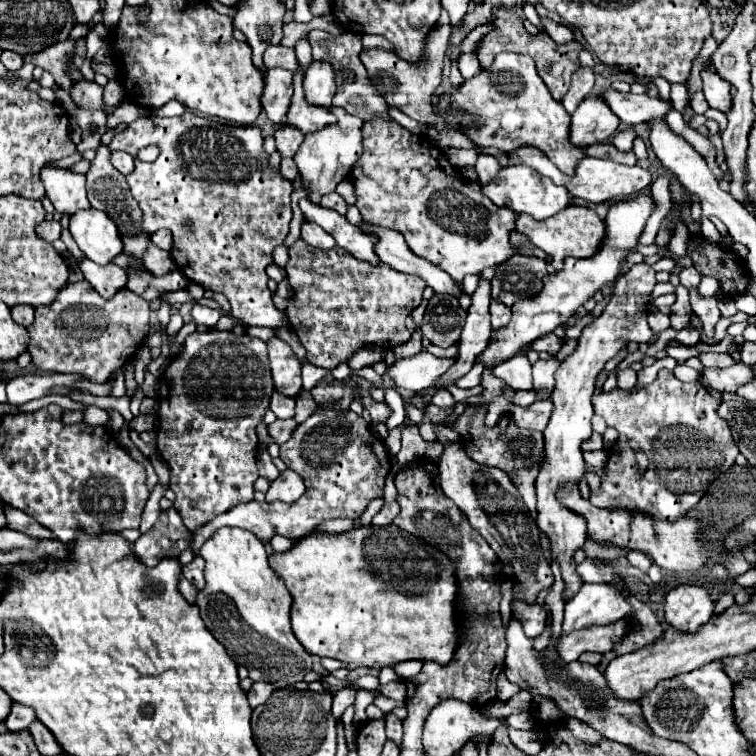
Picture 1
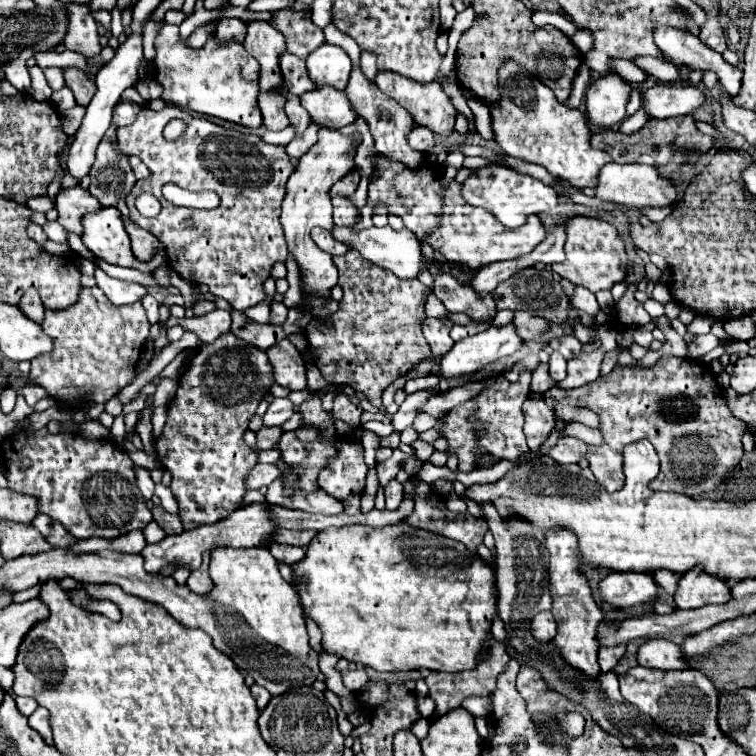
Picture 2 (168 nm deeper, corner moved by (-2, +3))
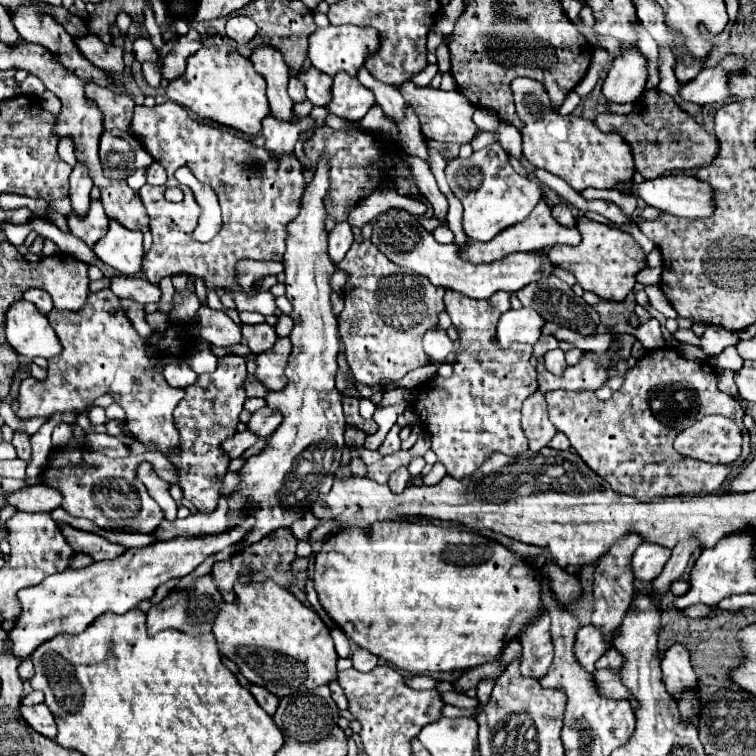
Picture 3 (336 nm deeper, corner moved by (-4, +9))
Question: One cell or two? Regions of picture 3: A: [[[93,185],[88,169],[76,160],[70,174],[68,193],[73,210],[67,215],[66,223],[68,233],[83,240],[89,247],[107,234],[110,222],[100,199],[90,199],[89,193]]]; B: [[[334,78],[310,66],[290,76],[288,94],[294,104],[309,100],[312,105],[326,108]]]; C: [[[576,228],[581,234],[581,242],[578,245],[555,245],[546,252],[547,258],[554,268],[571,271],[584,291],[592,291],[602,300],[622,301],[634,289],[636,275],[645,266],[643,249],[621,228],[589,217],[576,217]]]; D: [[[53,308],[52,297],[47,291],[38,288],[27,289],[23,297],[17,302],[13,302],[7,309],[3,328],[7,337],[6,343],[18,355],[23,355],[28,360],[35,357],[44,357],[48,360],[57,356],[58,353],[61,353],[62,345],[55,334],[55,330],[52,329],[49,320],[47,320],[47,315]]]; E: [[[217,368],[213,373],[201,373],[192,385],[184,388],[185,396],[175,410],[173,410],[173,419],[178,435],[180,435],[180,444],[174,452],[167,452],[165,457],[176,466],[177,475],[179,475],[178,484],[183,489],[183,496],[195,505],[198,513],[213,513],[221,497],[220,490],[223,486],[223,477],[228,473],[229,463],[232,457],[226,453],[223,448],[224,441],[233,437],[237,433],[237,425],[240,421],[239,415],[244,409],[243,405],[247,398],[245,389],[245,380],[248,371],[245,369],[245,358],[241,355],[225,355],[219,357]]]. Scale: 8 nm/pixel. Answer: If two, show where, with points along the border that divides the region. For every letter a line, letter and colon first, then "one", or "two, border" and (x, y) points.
A: two, border (90, 199), (87, 211), (83, 215), (72, 211)
B: two, border (294, 76), (300, 80), (304, 87), (307, 99)
C: one
D: two, border (22, 298), (28, 300), (46, 316)
E: one

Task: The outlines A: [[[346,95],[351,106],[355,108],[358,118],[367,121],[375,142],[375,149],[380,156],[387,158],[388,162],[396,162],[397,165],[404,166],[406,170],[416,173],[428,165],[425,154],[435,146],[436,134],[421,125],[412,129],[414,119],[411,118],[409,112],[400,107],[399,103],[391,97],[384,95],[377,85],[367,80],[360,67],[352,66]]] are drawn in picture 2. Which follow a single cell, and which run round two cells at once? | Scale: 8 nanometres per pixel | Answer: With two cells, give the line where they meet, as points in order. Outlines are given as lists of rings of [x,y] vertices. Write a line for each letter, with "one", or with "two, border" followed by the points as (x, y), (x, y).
A: two, border (412, 129), (407, 135), (406, 142), (413, 149), (420, 150), (424, 154)

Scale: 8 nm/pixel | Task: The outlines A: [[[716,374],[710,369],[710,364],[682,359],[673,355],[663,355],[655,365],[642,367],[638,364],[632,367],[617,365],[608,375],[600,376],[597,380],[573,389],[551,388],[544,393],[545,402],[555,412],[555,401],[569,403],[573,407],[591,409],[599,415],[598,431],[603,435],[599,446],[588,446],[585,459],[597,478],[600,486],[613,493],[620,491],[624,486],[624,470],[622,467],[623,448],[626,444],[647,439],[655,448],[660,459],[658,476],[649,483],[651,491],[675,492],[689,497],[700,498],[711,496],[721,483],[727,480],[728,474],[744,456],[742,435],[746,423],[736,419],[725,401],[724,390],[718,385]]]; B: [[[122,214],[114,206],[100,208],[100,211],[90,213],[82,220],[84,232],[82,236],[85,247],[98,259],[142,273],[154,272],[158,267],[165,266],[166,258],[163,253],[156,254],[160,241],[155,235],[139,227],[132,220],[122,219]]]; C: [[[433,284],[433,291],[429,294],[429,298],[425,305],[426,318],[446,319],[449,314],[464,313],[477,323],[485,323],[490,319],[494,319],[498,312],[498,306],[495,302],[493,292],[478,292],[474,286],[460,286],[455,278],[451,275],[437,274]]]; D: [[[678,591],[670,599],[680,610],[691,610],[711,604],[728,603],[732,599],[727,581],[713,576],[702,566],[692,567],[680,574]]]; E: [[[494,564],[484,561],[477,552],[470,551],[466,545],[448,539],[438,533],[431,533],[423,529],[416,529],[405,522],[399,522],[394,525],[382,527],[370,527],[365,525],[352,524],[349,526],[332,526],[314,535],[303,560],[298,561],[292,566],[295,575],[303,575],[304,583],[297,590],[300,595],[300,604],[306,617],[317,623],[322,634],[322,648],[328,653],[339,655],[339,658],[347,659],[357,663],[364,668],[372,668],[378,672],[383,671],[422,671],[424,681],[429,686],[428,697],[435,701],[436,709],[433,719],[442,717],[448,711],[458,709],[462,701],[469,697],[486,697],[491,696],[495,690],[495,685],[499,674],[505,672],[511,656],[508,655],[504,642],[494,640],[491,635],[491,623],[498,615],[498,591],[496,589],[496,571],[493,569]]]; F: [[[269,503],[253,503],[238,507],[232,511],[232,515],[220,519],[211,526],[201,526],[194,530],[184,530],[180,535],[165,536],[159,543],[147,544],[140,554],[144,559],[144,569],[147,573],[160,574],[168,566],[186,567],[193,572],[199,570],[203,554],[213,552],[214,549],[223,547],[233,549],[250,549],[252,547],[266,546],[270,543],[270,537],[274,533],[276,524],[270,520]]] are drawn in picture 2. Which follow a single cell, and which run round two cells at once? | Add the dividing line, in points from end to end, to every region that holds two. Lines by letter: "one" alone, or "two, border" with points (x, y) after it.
A: one
B: two, border (122, 219), (133, 253), (139, 259), (146, 261), (151, 259), (155, 253)
C: two, border (433, 291), (433, 295), (444, 306), (448, 314)
D: one
E: two, border (491, 637), (487, 641), (485, 656), (471, 669), (456, 672), (428, 669), (422, 671)
F: one

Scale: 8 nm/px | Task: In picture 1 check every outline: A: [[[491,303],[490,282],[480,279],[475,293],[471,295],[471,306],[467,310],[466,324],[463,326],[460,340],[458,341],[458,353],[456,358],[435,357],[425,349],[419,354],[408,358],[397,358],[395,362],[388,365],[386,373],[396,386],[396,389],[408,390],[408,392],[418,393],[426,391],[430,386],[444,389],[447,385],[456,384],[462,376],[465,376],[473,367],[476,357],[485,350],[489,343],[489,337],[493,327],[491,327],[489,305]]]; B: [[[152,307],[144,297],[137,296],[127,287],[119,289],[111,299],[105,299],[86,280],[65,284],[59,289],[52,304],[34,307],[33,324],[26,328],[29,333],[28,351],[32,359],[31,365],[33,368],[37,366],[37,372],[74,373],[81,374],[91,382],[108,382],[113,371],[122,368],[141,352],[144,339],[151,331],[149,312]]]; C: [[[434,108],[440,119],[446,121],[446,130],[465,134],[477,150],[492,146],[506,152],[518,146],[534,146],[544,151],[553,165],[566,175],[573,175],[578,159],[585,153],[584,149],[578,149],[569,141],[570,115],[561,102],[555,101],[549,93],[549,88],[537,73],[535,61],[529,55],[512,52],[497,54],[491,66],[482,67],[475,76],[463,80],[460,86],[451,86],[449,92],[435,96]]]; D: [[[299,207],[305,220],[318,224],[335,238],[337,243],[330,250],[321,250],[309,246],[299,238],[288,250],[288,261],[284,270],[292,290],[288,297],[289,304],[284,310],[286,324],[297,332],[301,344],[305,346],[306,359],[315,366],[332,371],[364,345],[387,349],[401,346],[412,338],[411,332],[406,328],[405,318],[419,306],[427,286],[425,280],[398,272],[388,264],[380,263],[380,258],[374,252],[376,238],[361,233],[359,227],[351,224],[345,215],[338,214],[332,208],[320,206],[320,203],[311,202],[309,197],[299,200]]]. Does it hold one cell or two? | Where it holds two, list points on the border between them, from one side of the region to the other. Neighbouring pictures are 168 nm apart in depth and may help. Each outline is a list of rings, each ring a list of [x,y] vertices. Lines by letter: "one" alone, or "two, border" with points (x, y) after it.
A: two, border (455, 358), (456, 361), (437, 379), (435, 385)
B: one
C: one
D: two, border (336, 246), (343, 247), (359, 259), (365, 259), (374, 264), (379, 263)

